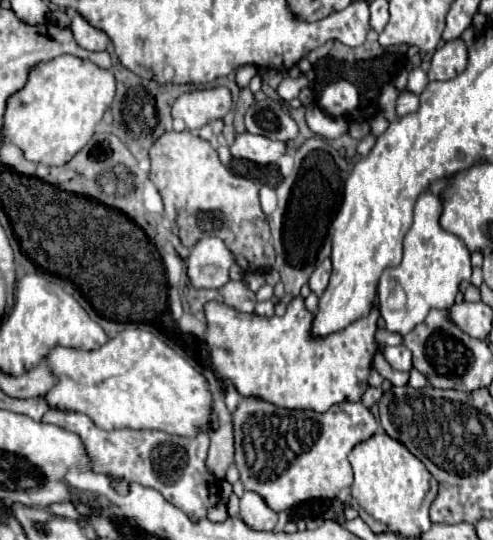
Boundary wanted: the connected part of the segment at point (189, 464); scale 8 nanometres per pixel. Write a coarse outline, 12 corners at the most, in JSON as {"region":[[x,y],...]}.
{"region":[[83,413],[41,421],[77,433],[91,469],[159,491],[193,523],[219,503],[207,433],[103,431]]}

